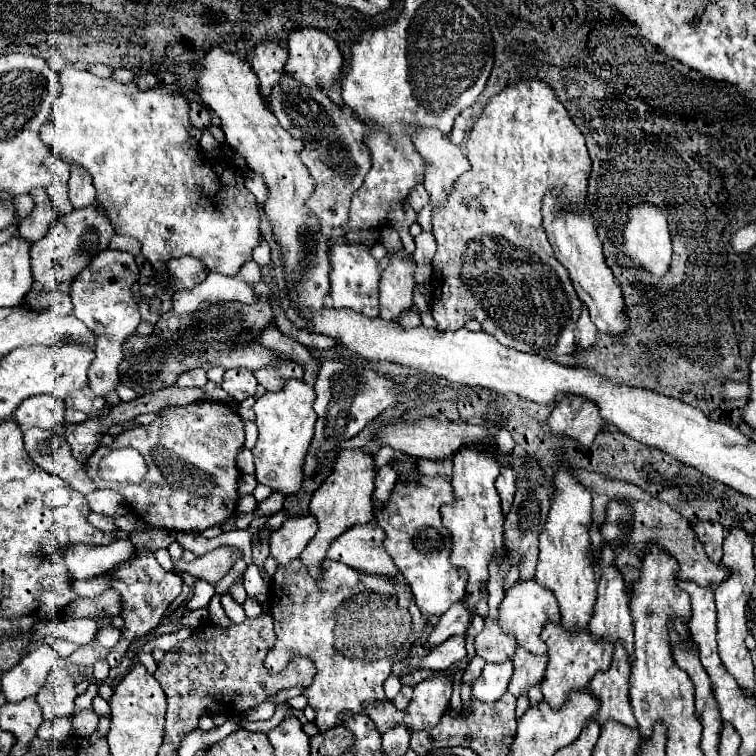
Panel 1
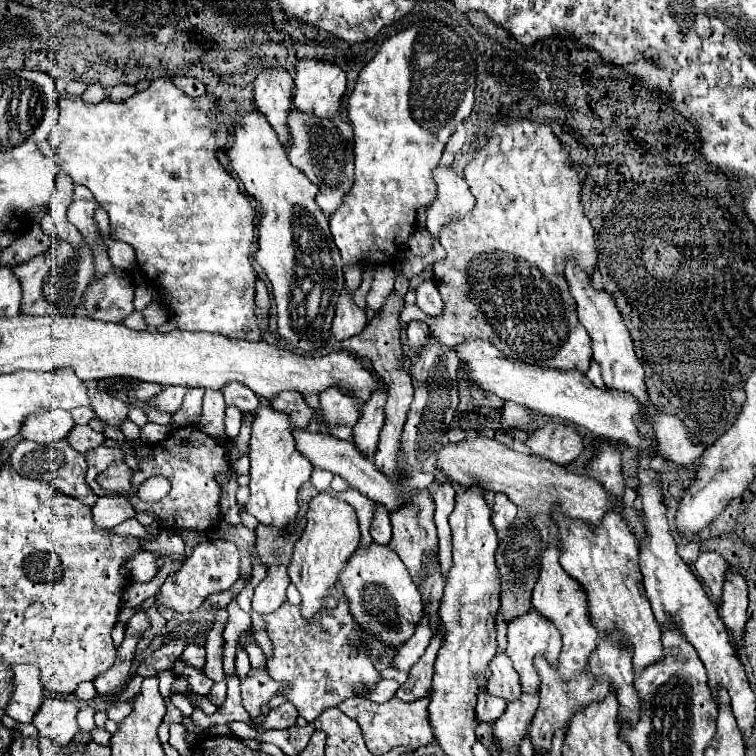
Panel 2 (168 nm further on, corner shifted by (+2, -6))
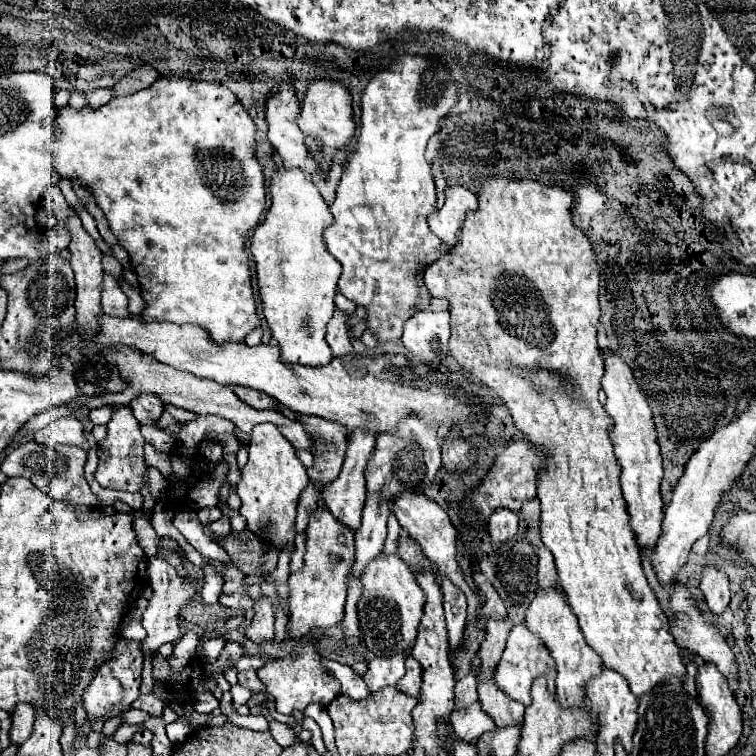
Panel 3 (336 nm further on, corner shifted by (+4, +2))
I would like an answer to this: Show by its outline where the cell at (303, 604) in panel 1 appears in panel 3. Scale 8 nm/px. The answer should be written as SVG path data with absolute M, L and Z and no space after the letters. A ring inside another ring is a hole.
M313 646L303 648L297 654L289 654L285 658L279 658L275 664L265 664L257 670L259 680L267 686L267 690L273 694L277 702L277 710L281 714L291 714L293 710L303 712L311 702L329 704L333 698L339 696L339 682L335 676L327 676L325 668L321 664L321 656Z

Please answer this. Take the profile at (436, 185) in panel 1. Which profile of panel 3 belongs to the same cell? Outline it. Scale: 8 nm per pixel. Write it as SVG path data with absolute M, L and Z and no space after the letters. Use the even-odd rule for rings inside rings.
M451 186L445 190L445 204L437 214L429 216L429 228L441 238L449 252L459 244L459 232L465 222L465 214L477 210L477 196L461 186Z

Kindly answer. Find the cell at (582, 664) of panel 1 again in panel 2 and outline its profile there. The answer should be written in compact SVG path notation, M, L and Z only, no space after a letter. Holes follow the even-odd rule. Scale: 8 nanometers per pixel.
M535 658L535 668L541 674L541 686L539 686L541 702L539 702L539 708L533 716L529 736L531 736L535 752L547 752L551 748L553 732L559 728L565 728L569 724L571 716L577 710L581 710L585 704L591 704L595 700L603 700L609 692L609 684L607 684L607 680L603 680L603 676L593 676L591 672L581 672L579 676L575 676L575 680L569 680L569 682L559 680L557 668L547 664L547 660L543 660L543 658Z

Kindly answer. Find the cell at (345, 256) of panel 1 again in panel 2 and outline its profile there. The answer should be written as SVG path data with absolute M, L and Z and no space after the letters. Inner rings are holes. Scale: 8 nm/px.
M343 290L339 296L339 304L335 308L335 318L333 318L333 326L331 332L337 340L345 340L351 338L355 334L359 334L367 324L367 314L363 308L359 308L353 300L353 292Z

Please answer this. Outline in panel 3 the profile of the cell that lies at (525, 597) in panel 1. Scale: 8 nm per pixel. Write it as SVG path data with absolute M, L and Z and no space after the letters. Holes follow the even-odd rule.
M519 624L511 630L509 634L509 640L507 640L507 648L501 656L501 662L497 666L497 672L495 672L495 684L497 688L501 688L507 696L511 696L513 700L521 702L523 706L529 706L531 704L531 696L529 696L529 690L531 690L531 684L537 676L545 674L547 676L547 686L549 686L549 692L555 694L555 664L553 664L553 658L551 654L547 652L545 644L527 630L525 624Z

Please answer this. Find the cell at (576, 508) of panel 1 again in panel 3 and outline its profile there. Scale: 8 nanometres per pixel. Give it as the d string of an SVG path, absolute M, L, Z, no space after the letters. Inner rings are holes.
M555 588L539 590L535 600L527 608L527 628L545 644L557 664L557 700L563 708L579 708L585 704L585 686L591 678L601 674L601 656L585 642L577 624L577 616Z

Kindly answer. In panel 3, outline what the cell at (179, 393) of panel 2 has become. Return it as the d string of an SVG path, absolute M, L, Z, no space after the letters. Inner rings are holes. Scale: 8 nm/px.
M143 394L131 402L131 410L133 410L133 416L139 420L139 424L155 426L159 422L161 412L163 412L163 404L157 396Z

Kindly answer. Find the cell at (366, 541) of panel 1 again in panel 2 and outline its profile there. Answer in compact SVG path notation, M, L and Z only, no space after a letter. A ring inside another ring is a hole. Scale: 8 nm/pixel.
M375 542L355 550L355 556L347 560L347 568L339 572L339 584L351 604L351 614L369 634L393 646L401 646L413 636L415 626L423 616L423 602L417 584L407 574L405 564L395 550Z

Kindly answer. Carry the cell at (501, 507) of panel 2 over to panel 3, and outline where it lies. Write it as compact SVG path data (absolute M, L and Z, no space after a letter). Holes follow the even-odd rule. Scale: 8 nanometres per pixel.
M499 508L493 512L493 516L489 518L487 524L487 532L493 544L493 552L497 552L501 548L501 544L505 544L507 540L513 540L517 536L517 514L505 508Z

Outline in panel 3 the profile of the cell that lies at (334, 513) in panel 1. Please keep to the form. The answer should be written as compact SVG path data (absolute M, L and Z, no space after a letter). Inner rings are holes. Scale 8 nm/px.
M317 508L307 526L307 552L305 564L299 572L289 576L289 622L287 636L293 640L303 638L315 628L327 630L343 620L345 606L345 590L347 590L347 574L353 566L353 532L347 530L339 520L331 516L327 508Z

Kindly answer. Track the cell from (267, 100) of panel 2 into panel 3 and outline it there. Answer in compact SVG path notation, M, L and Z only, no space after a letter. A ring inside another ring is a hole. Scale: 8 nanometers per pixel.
M289 84L277 88L277 92L267 100L267 124L269 124L269 142L275 152L281 156L287 170L299 168L307 176L317 176L317 162L309 156L305 148L305 136L297 126L299 116L299 98Z

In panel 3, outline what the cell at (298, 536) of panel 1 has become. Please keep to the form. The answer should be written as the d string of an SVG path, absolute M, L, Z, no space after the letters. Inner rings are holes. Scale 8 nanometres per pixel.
M263 596L261 600L255 602L253 606L255 610L255 616L251 620L251 624L245 628L245 636L255 642L255 644L265 644L265 642L271 642L271 630L273 630L273 606L269 602L267 596Z

